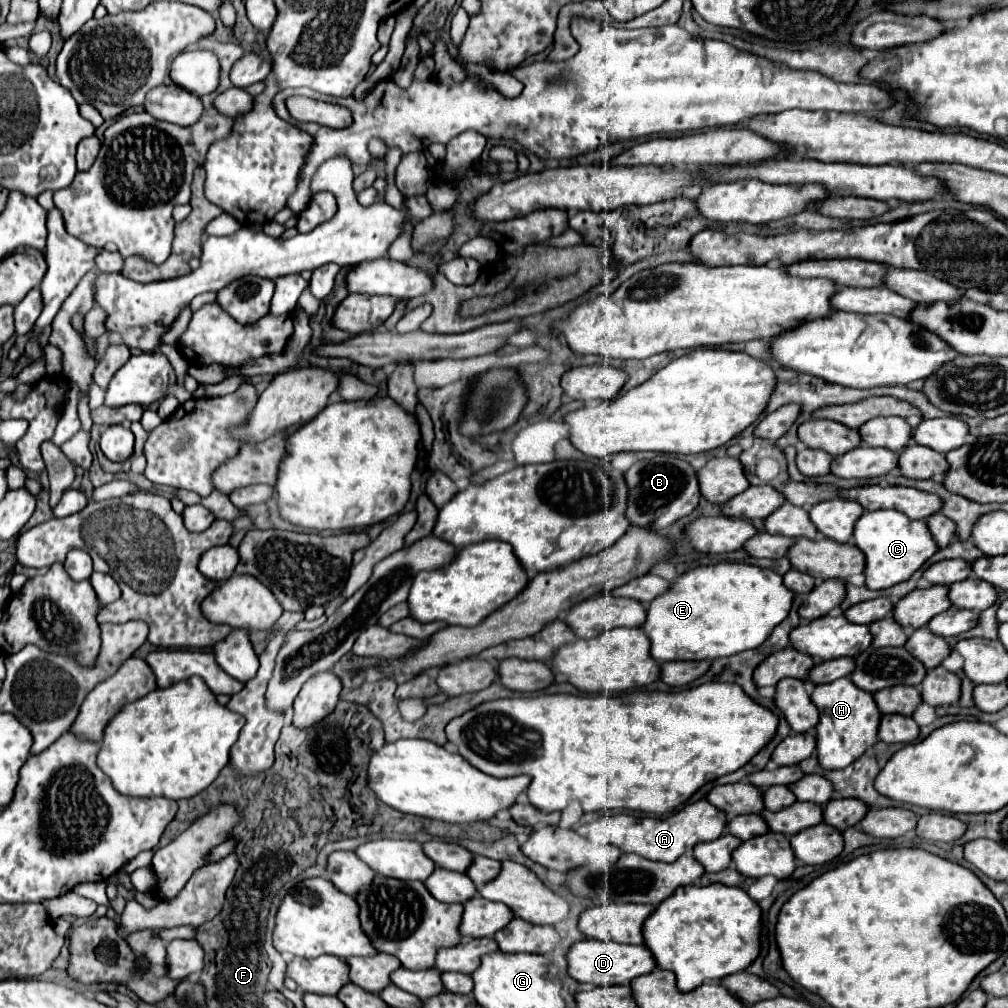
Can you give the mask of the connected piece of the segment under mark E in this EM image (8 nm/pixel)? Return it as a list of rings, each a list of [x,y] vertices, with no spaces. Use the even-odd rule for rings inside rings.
[[[720,562],[714,566],[698,566],[674,580],[672,588],[654,598],[648,606],[648,616],[644,622],[644,632],[648,634],[652,648],[650,654],[658,662],[670,660],[716,660],[724,656],[734,656],[744,650],[754,650],[762,646],[772,630],[788,616],[792,608],[794,592],[782,582],[782,576],[750,564],[740,562]]]

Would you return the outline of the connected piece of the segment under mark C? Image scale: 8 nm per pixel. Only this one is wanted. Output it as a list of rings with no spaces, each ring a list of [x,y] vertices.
[[[896,510],[864,512],[854,526],[856,546],[866,554],[866,586],[870,590],[886,590],[908,580],[938,550],[926,520],[910,520]]]

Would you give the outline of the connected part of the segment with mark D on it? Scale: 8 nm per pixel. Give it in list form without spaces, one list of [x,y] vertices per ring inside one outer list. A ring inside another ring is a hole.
[[[582,940],[574,944],[566,956],[568,972],[578,982],[592,982],[596,986],[612,986],[612,984],[630,984],[634,978],[650,974],[656,968],[656,958],[646,946],[632,944],[616,944],[604,940]]]

